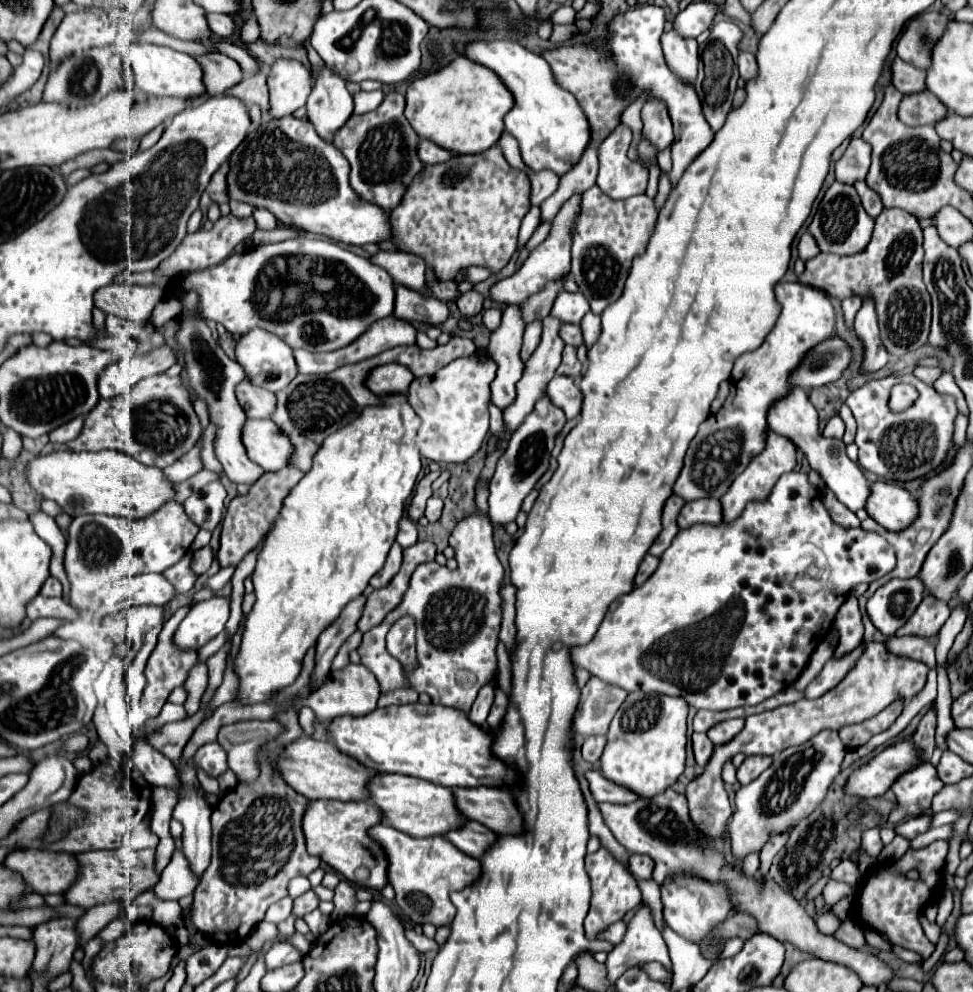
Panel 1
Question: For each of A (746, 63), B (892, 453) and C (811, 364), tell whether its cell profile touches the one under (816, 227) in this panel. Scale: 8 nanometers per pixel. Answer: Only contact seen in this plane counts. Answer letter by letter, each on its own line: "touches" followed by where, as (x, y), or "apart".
A: apart
B: apart
C: apart

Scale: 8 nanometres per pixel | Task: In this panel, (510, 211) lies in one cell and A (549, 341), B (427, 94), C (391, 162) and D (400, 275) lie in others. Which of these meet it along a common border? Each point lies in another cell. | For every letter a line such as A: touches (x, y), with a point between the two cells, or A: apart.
A: apart
B: touches (476, 153)
C: touches (407, 189)
D: touches (416, 254)

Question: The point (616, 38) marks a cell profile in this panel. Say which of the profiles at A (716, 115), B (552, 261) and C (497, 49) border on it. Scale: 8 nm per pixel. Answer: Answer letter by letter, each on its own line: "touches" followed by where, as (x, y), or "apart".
A: touches (704, 115)
B: touches (564, 203)
C: touches (568, 92)

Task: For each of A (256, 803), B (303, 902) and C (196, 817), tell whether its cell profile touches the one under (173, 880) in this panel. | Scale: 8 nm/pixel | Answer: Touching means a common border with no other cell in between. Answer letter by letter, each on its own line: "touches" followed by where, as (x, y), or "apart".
A: touches (197, 886)
B: apart
C: touches (189, 864)

